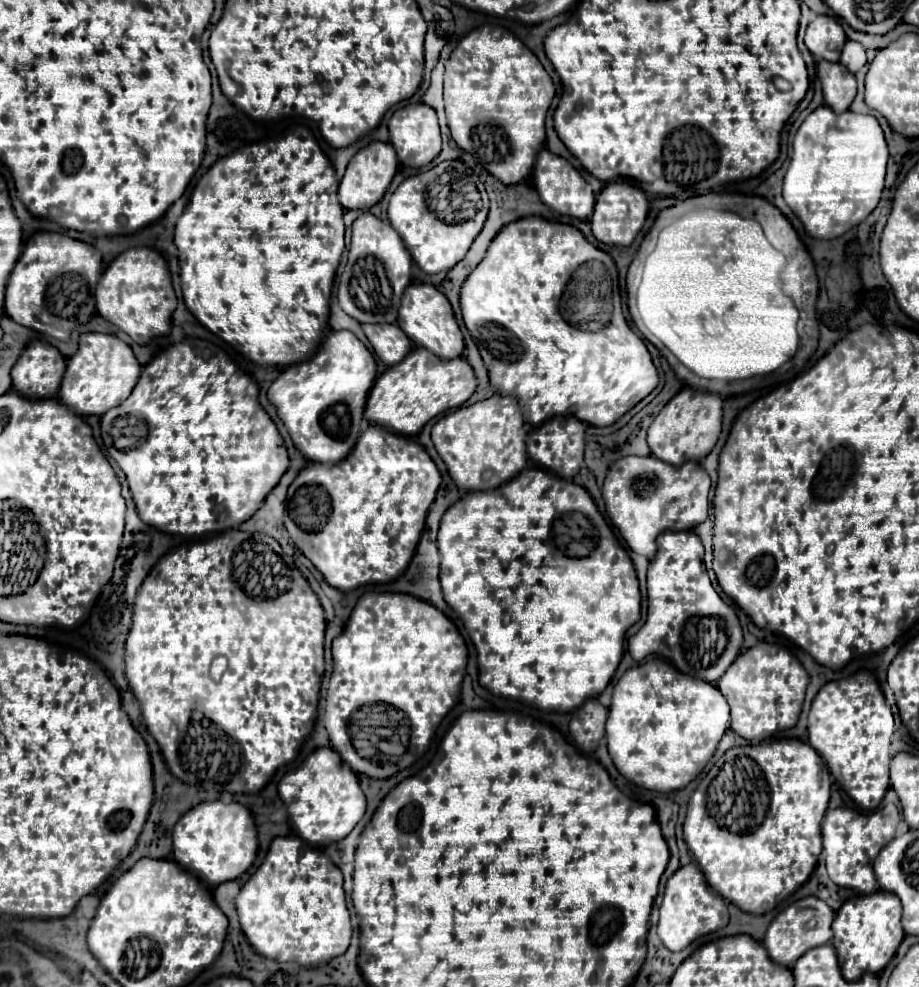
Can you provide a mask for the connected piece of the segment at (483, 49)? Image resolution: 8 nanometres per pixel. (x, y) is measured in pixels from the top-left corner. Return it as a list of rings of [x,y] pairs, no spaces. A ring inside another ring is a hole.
[[[475,28],[445,62],[445,112],[453,140],[505,186],[523,182],[545,144],[545,114],[555,96],[551,76],[509,30]]]

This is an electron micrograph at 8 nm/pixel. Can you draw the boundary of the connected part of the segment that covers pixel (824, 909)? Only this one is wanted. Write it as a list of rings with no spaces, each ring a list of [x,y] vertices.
[[[809,896],[791,904],[781,914],[775,916],[775,920],[771,922],[771,926],[767,928],[767,934],[763,938],[763,946],[767,948],[769,956],[783,966],[793,966],[797,962],[797,958],[813,948],[813,946],[821,946],[825,942],[829,942],[833,938],[833,930],[831,928],[835,917],[835,912],[827,906],[825,902],[815,896]]]

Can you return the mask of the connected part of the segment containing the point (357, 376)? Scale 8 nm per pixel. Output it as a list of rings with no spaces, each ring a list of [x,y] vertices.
[[[333,330],[313,358],[281,372],[267,396],[307,460],[341,462],[359,438],[367,394],[375,376],[377,364],[367,346],[349,330]]]

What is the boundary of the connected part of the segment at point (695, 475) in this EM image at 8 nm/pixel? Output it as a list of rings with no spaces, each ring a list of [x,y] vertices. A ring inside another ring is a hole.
[[[625,456],[609,468],[603,484],[603,498],[607,514],[627,546],[651,560],[657,550],[655,540],[663,530],[693,530],[707,518],[709,486],[709,474],[697,462],[671,466],[655,456]]]

